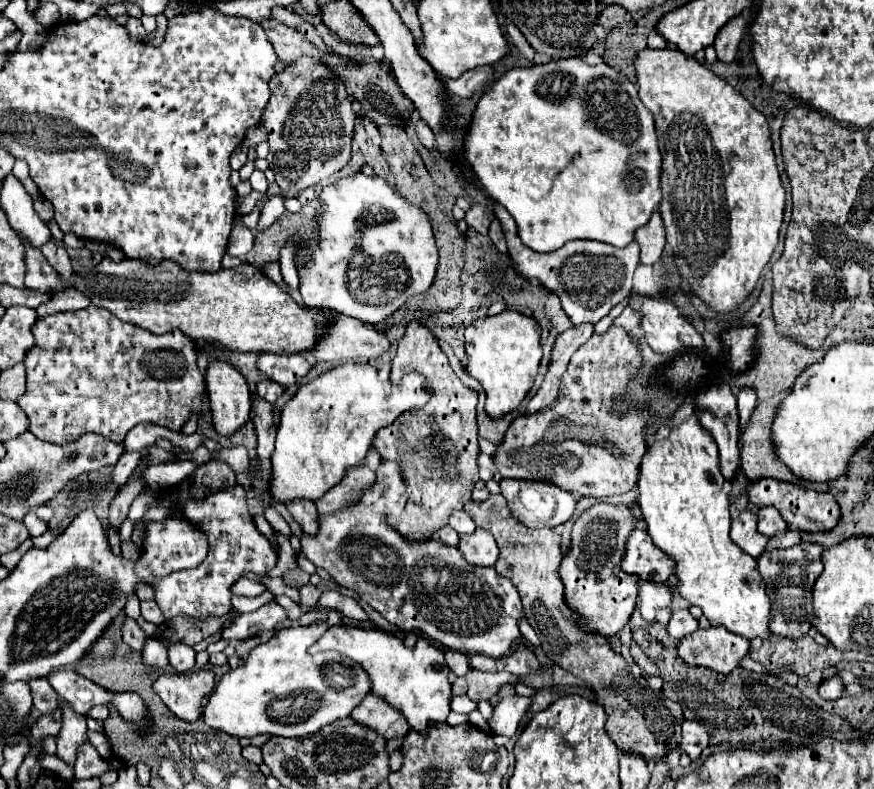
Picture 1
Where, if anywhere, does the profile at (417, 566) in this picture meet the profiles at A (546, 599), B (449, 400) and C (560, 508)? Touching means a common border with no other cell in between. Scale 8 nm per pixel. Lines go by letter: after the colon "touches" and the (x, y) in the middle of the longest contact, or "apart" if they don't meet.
A: touches (514, 587)
B: touches (403, 507)
C: apart

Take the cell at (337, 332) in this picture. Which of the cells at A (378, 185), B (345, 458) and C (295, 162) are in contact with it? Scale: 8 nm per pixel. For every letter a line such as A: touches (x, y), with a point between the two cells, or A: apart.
A: touches (353, 317)
B: touches (349, 362)
C: apart

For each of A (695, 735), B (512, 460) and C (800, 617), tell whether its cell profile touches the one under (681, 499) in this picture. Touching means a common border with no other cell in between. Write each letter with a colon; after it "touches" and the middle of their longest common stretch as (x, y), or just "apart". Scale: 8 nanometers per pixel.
A: apart
B: touches (640, 463)
C: touches (766, 594)

